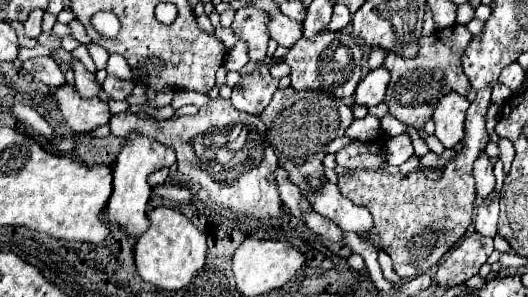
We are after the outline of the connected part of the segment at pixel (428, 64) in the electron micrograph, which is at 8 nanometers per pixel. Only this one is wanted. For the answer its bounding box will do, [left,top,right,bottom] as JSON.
[384,24,472,130]

